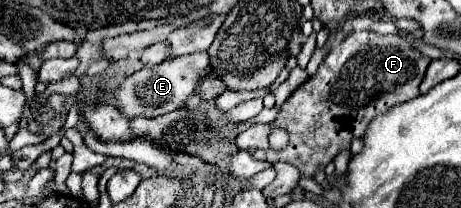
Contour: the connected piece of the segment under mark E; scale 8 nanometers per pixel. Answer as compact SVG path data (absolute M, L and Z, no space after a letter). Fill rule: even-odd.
M196 52L196 54L172 58L168 62L162 62L162 64L156 64L156 66L150 66L132 74L130 78L122 82L122 86L116 92L120 112L128 118L132 116L154 118L154 116L162 116L166 112L178 110L188 100L188 96L194 94L206 66L208 66L208 54Z

